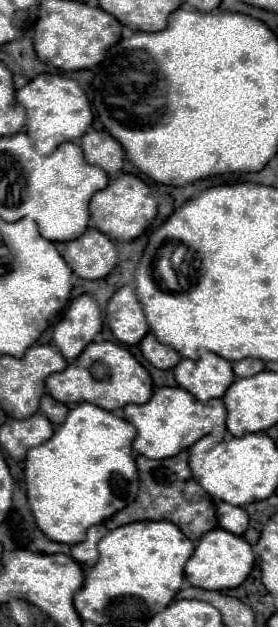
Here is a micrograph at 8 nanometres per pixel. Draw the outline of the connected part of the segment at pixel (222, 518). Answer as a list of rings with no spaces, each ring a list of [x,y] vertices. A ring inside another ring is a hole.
[[[220,501],[218,503],[218,521],[220,521],[222,529],[242,535],[248,529],[250,517],[240,505],[230,505],[226,501]]]

